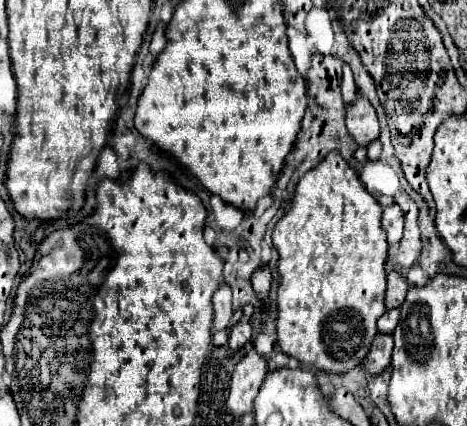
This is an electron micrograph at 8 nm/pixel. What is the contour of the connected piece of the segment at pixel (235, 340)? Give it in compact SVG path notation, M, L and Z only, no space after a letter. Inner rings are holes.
M240 320L236 326L230 328L230 338L228 338L228 348L232 352L238 352L242 346L246 346L252 338L252 326L248 320Z

